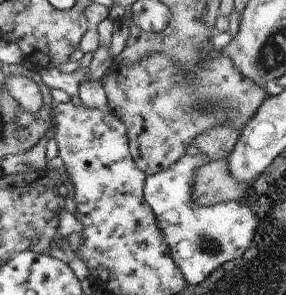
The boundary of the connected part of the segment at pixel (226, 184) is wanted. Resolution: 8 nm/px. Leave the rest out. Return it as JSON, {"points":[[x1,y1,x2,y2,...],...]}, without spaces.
{"points":[[226,159,208,161,194,172,194,184,190,198,198,206,212,206,220,202,238,201,246,193,249,184,240,184,228,176]]}

